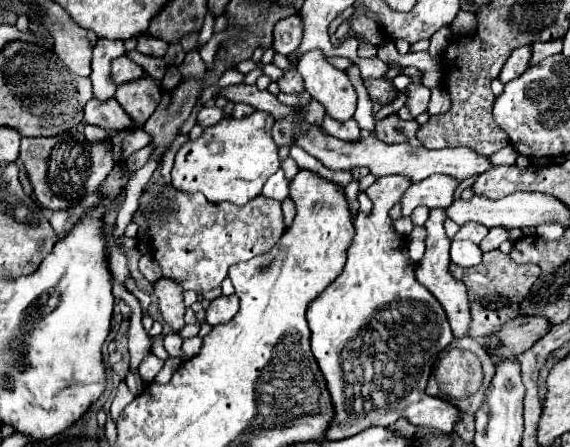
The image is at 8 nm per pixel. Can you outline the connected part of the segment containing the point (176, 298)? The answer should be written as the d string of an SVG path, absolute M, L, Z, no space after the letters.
M160 278L154 284L154 294L158 298L164 320L174 328L174 332L180 332L184 328L182 286L178 286L178 282L172 282L168 278Z

